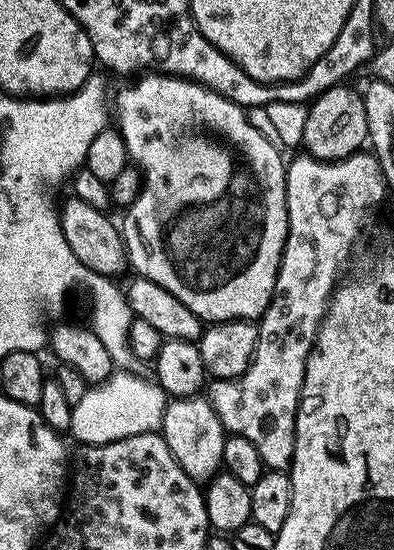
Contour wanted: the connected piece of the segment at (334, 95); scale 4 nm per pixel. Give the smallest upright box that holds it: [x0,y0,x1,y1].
[301,82,369,160]

